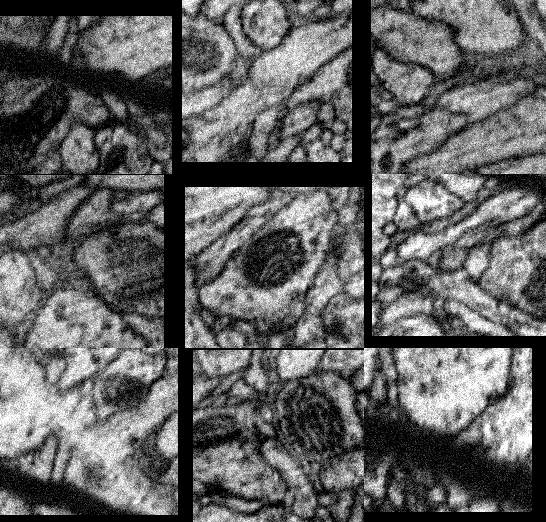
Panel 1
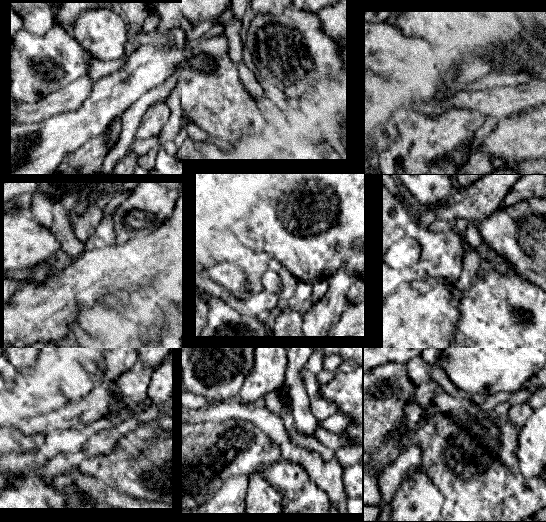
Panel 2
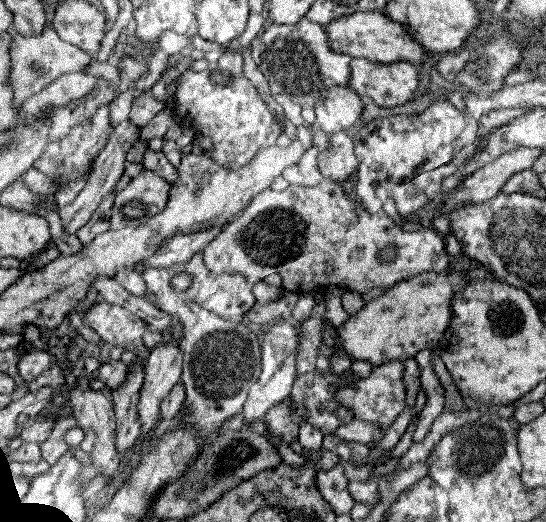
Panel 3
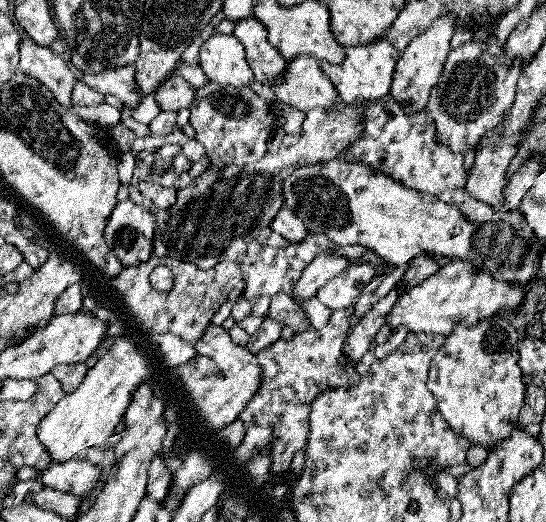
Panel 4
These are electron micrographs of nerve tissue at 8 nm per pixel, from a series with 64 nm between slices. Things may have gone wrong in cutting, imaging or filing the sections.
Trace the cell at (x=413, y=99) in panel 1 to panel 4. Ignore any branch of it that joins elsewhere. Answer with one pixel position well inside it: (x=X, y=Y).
(x=365, y=76)

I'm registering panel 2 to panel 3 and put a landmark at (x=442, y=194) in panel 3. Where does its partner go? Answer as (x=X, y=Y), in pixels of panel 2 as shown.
(x=458, y=194)

